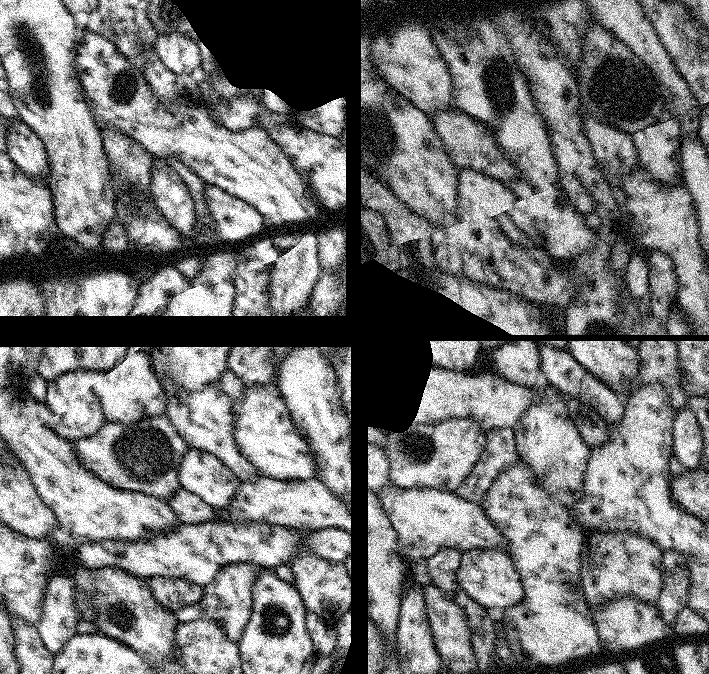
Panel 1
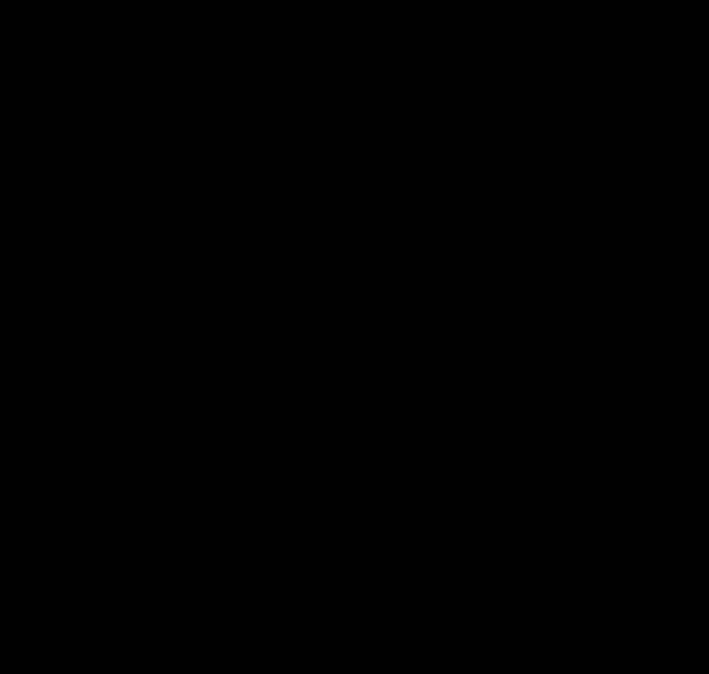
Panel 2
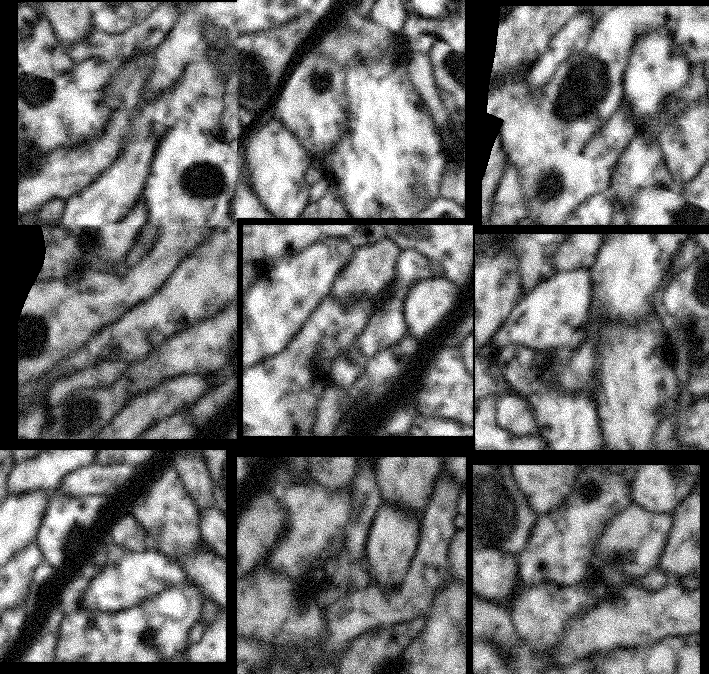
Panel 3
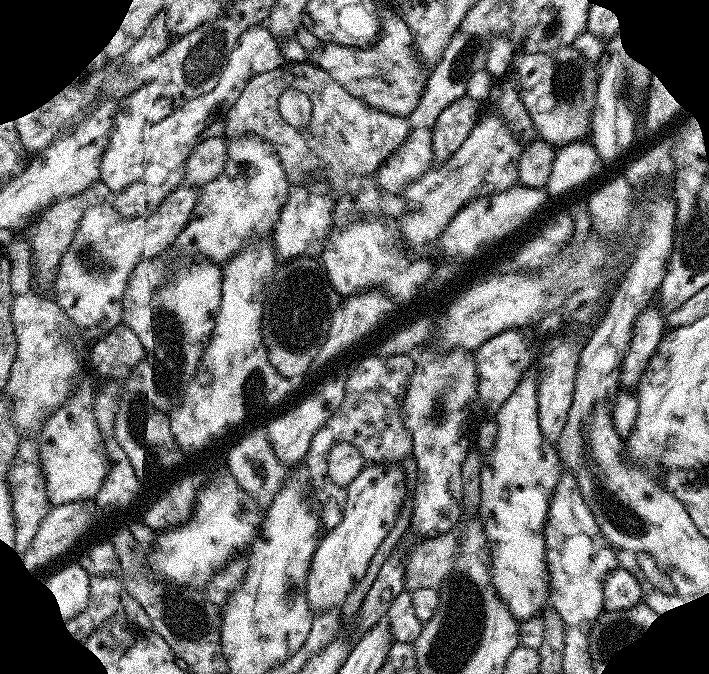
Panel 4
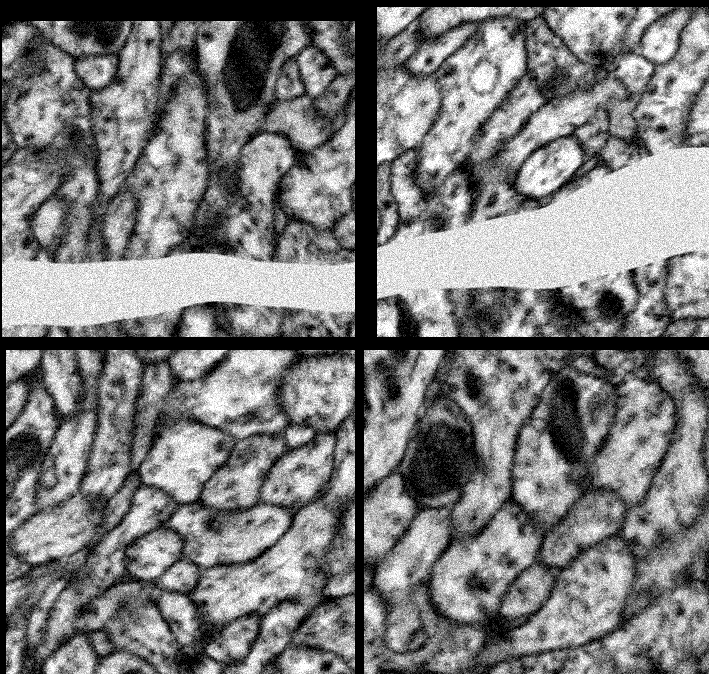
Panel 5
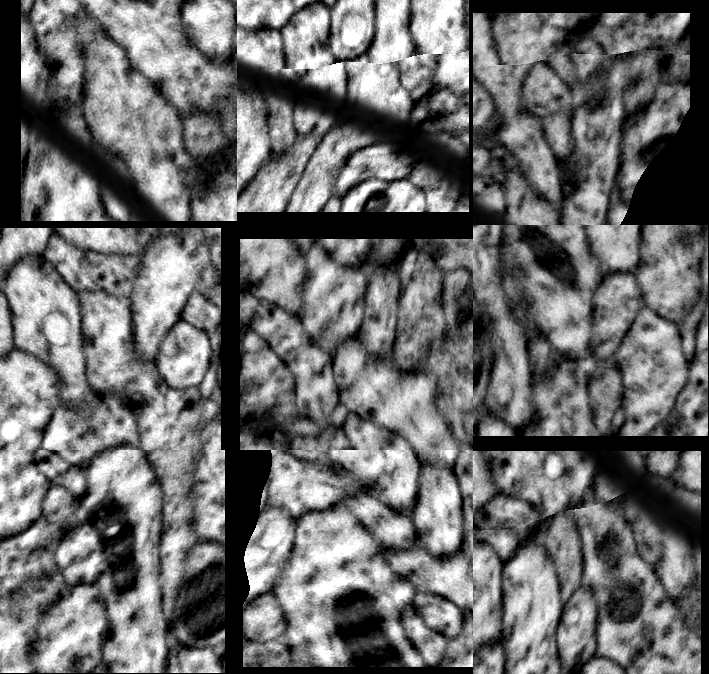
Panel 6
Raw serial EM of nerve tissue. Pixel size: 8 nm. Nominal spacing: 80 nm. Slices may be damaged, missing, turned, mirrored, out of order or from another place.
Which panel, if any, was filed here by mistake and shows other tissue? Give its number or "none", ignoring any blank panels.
none

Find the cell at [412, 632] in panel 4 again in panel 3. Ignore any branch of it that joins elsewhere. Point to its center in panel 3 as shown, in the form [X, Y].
[114, 20]

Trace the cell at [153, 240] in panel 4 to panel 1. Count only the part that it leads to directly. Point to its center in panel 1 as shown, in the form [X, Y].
[470, 144]

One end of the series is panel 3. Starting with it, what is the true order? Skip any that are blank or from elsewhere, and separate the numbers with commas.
3, 1, 6, 5, 4

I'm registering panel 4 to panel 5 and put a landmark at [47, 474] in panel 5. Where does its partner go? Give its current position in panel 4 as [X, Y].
[671, 216]

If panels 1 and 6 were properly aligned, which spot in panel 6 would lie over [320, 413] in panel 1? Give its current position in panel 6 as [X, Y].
[677, 565]

